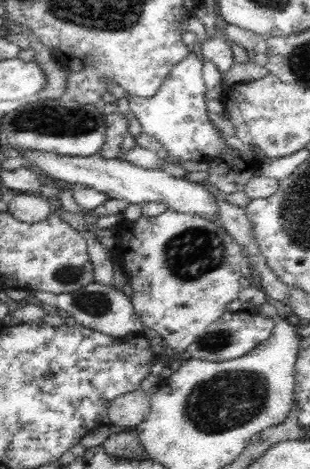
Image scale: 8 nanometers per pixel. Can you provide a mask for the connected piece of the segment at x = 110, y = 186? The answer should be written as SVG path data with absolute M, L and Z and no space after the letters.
M33 152L16 154L26 156L33 163L36 172L47 172L50 180L65 180L71 184L81 184L81 186L93 188L100 193L104 193L111 199L126 200L131 204L143 204L143 202L162 202L169 209L181 214L194 214L202 220L209 222L220 222L220 214L217 213L217 199L209 193L207 187L201 182L190 182L184 178L176 178L165 173L162 169L149 169L131 164L125 159L99 158L96 155L90 157L61 157L52 153Z

